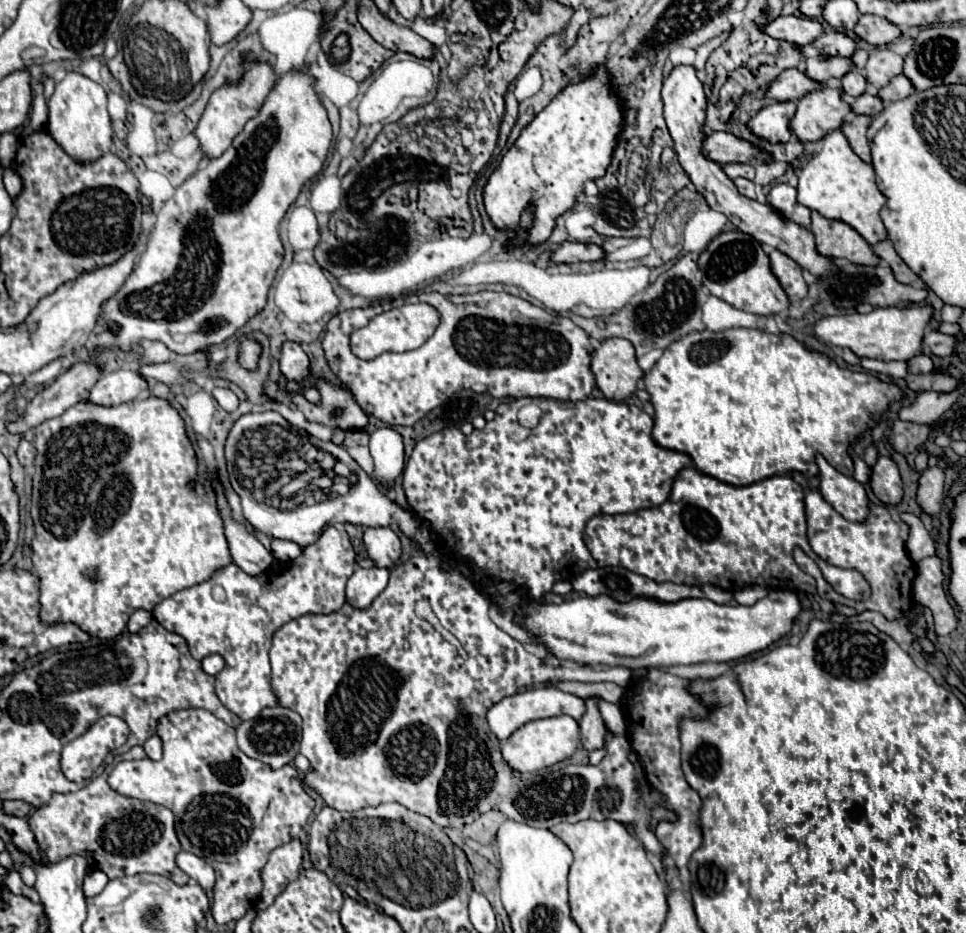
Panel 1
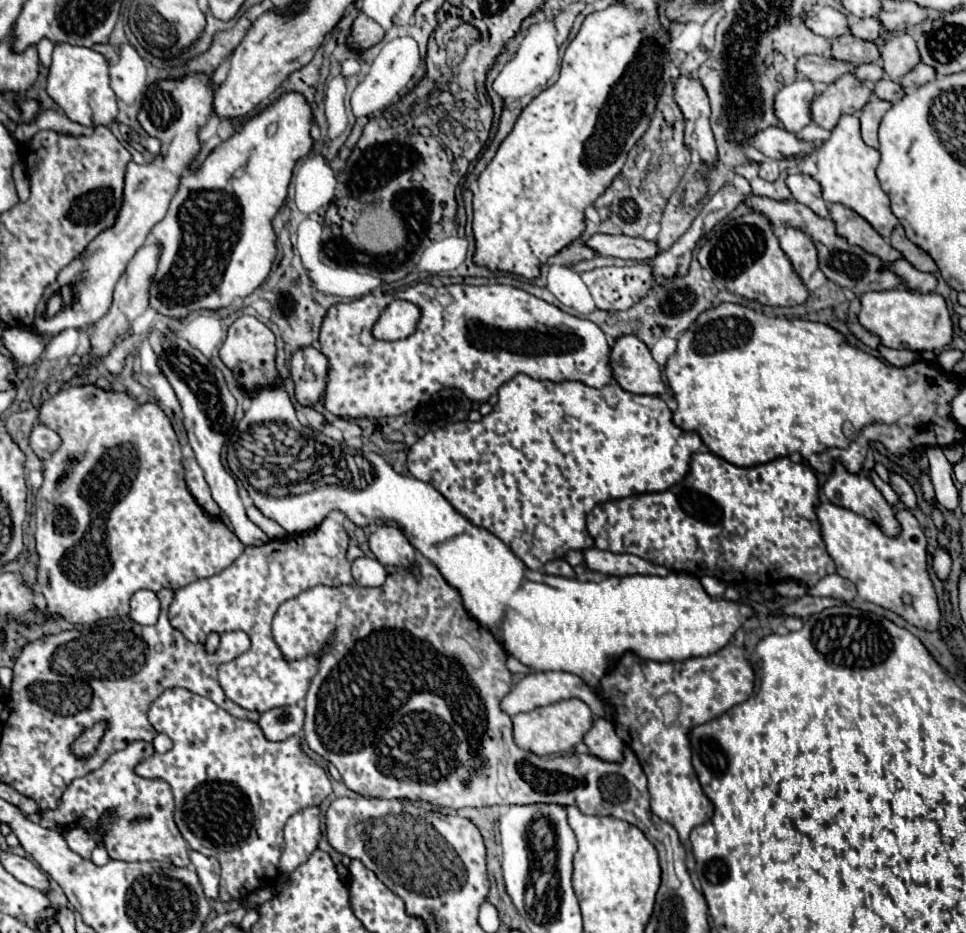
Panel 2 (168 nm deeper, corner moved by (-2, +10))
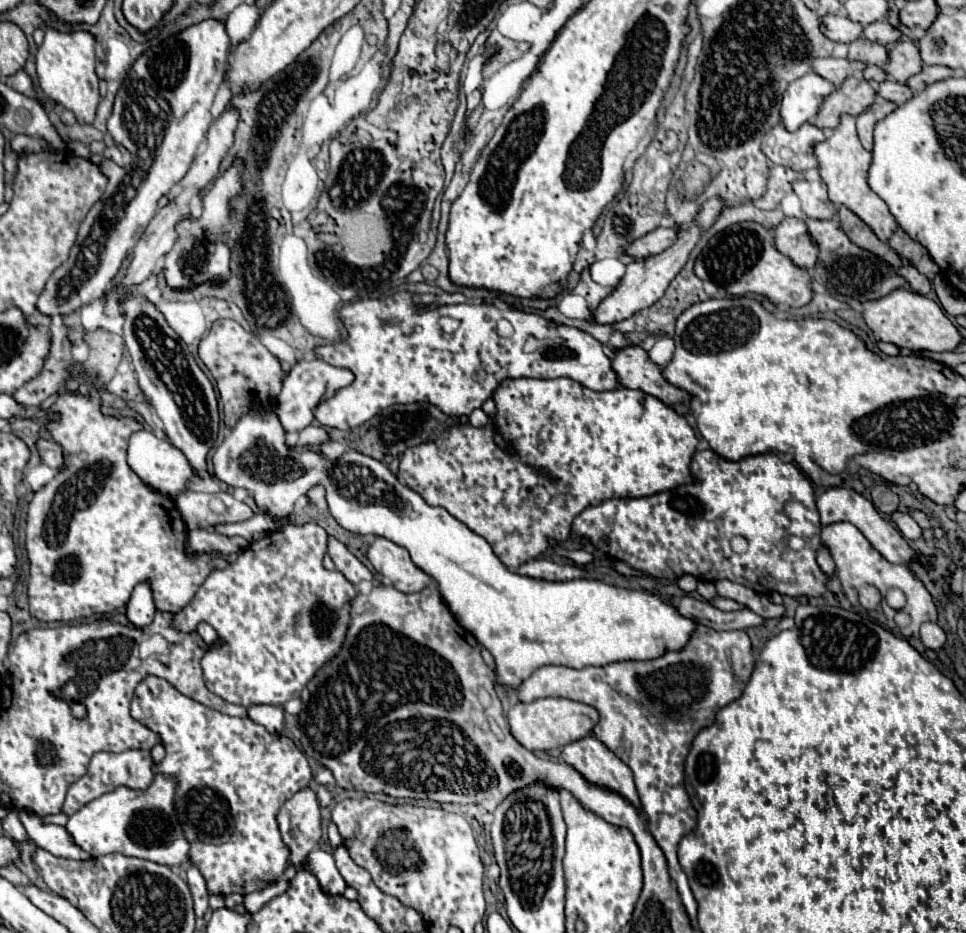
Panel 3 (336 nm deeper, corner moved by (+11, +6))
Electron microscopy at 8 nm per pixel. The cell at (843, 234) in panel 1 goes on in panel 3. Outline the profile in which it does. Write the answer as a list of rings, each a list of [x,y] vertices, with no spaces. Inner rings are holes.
[[[839,207],[839,219],[841,219],[843,231],[847,231],[849,239],[851,239],[855,245],[859,245],[859,247],[875,253],[875,255],[881,257],[883,261],[891,263],[895,269],[899,269],[899,267],[903,265],[901,257],[899,257],[887,243],[883,243],[883,241],[873,233],[873,229],[871,229],[867,223],[863,223],[853,211],[849,211],[847,207]]]

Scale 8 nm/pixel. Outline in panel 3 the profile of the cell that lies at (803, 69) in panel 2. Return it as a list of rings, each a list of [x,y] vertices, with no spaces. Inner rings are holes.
[[[832,55],[829,57],[819,57],[813,63],[813,69],[815,69],[815,73],[823,75],[827,81],[831,81],[837,87],[841,87],[843,81],[851,75],[851,61],[849,59],[835,59]]]

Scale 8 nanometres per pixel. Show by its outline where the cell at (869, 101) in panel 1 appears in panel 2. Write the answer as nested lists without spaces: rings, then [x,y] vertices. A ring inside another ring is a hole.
[[[888,77],[880,79],[874,83],[872,87],[872,93],[878,97],[878,99],[884,99],[884,101],[890,101],[890,103],[896,103],[900,97],[902,97],[902,87],[894,81],[890,81]]]

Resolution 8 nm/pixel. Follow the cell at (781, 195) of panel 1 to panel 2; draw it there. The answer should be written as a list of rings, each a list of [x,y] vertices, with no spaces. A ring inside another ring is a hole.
[[[810,154],[803,158],[806,162],[812,162],[814,164],[814,173],[796,173],[796,175],[788,175],[786,177],[786,187],[790,189],[792,193],[792,199],[810,207],[816,215],[820,217],[828,217],[828,207],[820,195],[820,185],[814,181],[814,175],[817,173],[816,160],[813,154]]]

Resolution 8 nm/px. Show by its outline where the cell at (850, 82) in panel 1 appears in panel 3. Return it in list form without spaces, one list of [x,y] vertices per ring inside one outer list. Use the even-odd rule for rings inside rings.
[[[867,65],[865,71],[863,71],[863,77],[865,77],[867,81],[871,81],[871,83],[881,83],[881,81],[887,79],[887,73],[885,73],[885,69],[881,69],[881,67]]]

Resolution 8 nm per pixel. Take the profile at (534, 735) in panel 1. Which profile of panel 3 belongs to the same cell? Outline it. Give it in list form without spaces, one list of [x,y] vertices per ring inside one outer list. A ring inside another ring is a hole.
[[[543,697],[543,699],[535,699],[531,703],[513,703],[509,709],[509,725],[511,725],[511,733],[515,735],[515,739],[535,751],[535,749],[561,749],[563,745],[583,739],[587,735],[591,735],[595,723],[599,721],[599,711],[591,705],[579,703],[579,701],[571,701],[571,699],[553,699],[553,697]]]

